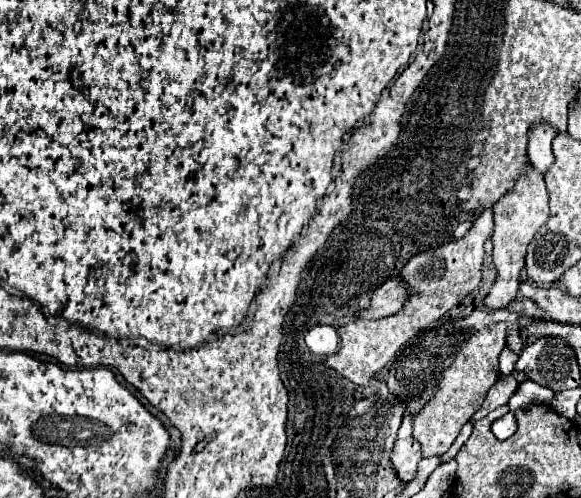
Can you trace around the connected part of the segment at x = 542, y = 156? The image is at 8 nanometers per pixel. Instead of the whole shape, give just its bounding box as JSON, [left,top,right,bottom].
[528,125,556,175]

